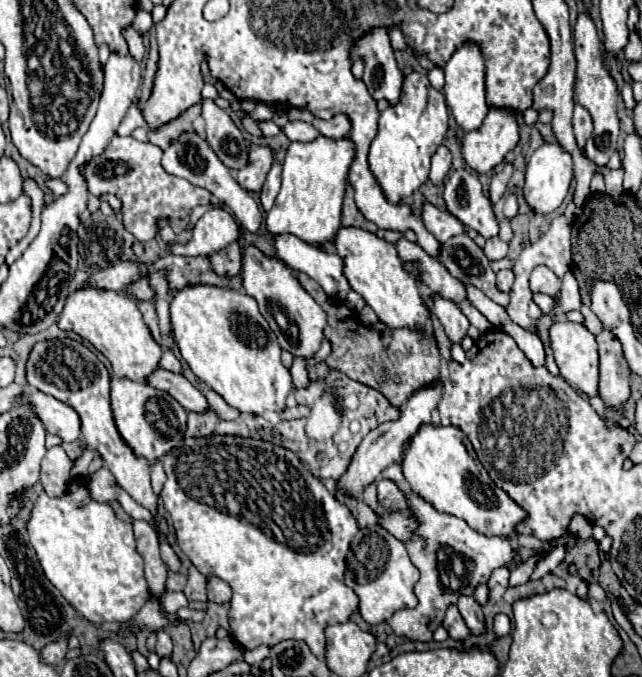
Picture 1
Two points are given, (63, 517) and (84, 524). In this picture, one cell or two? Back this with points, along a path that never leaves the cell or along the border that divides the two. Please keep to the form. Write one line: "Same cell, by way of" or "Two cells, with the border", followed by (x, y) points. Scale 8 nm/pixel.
Same cell, by way of (74, 522)

